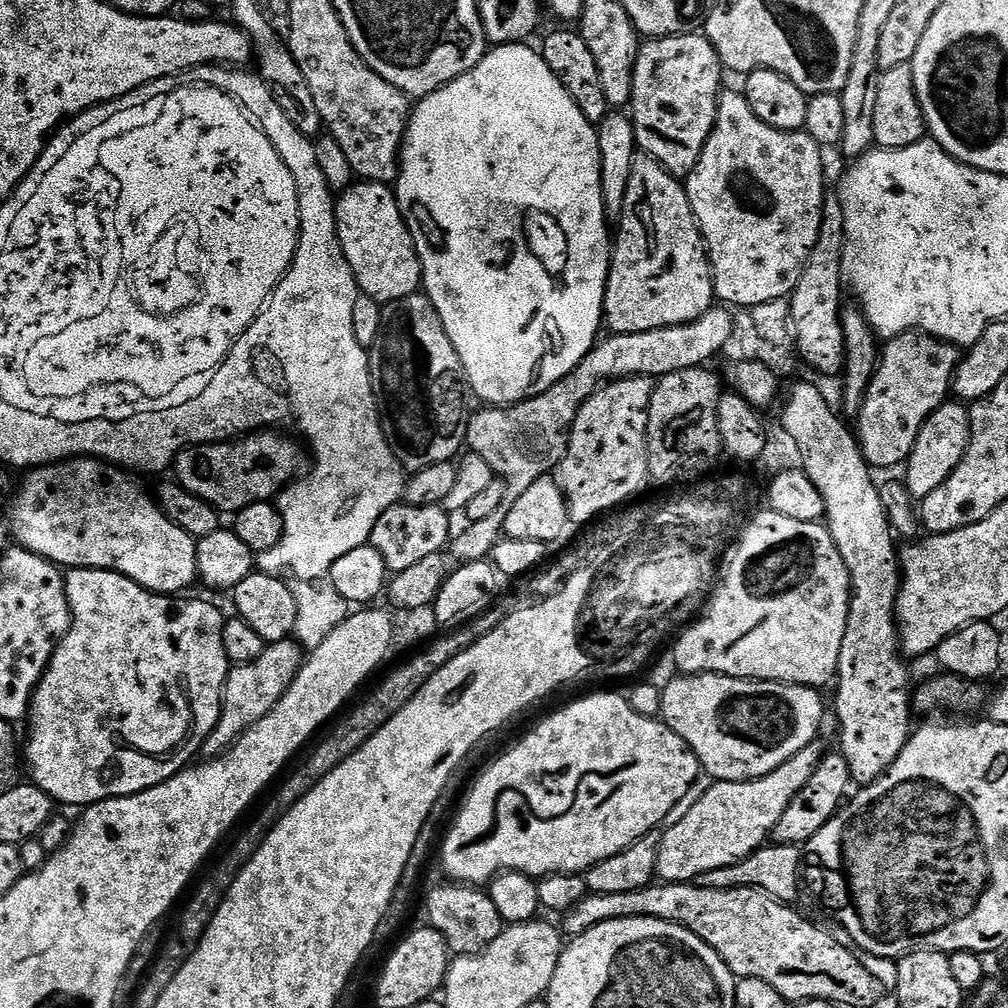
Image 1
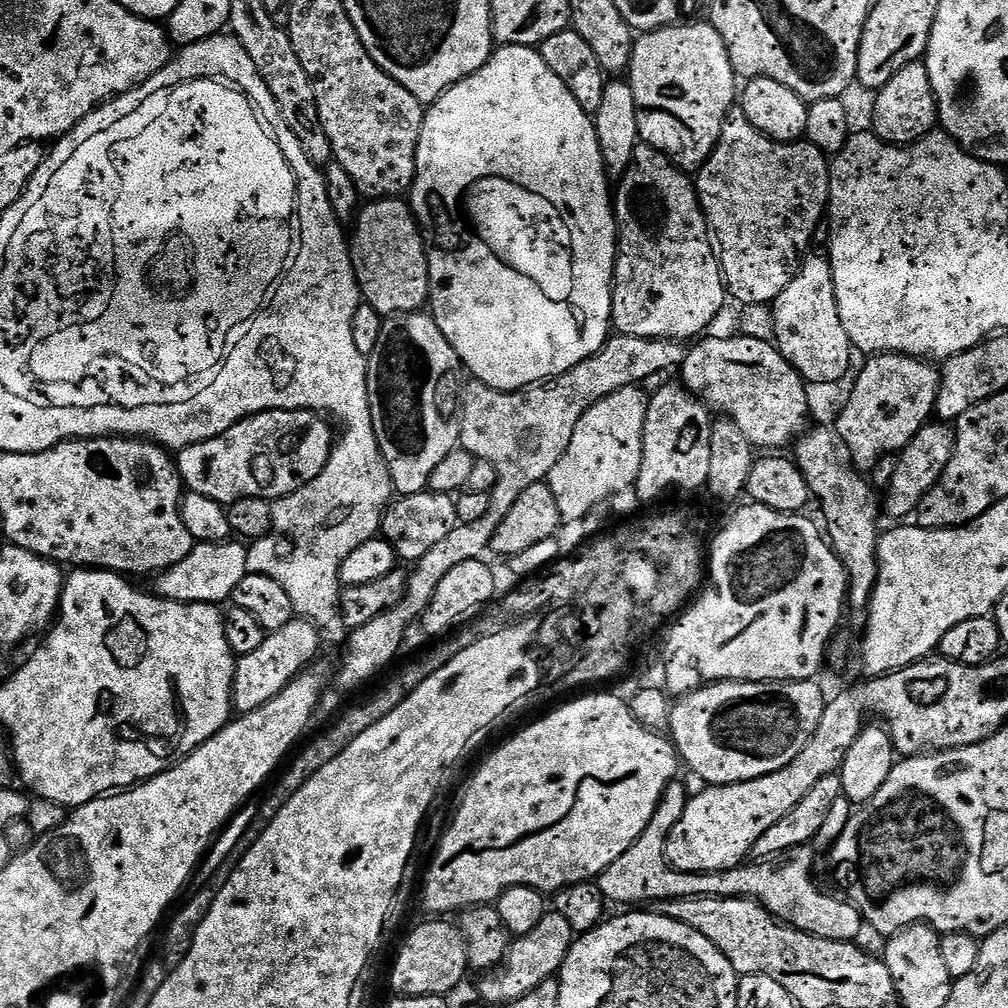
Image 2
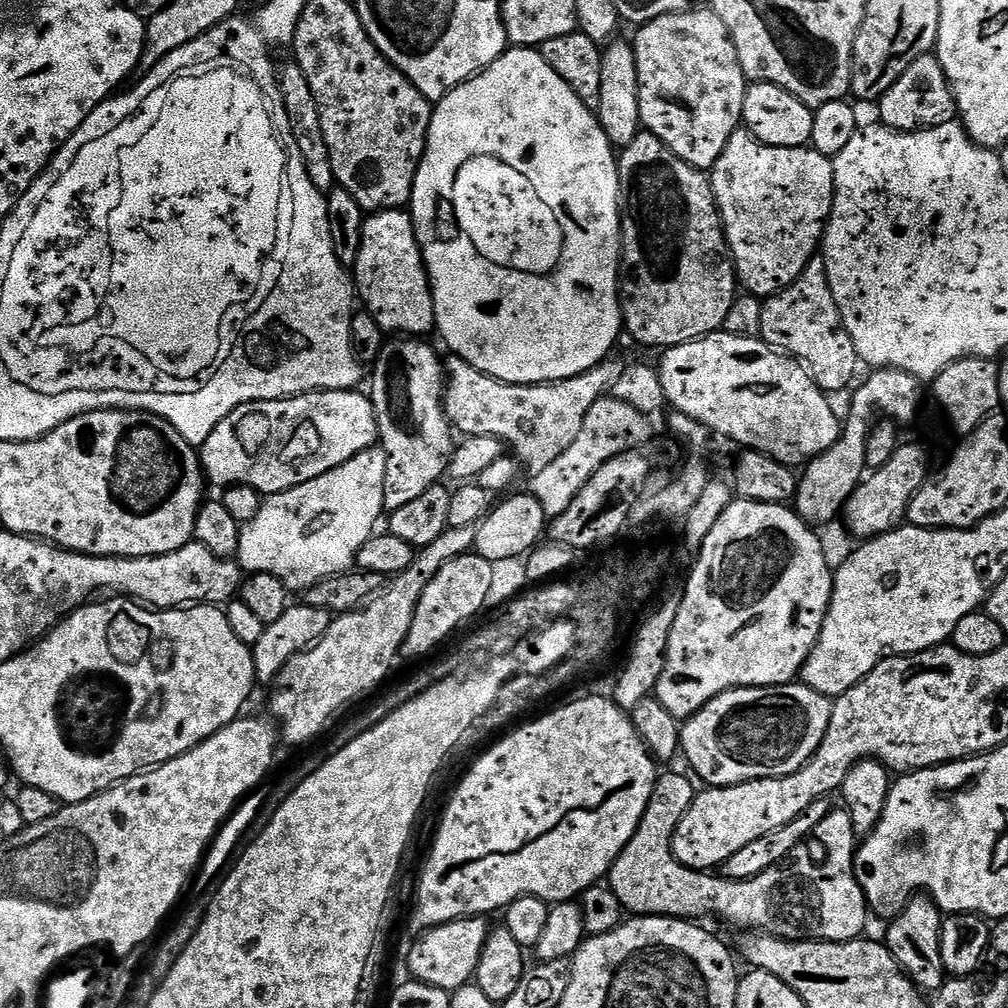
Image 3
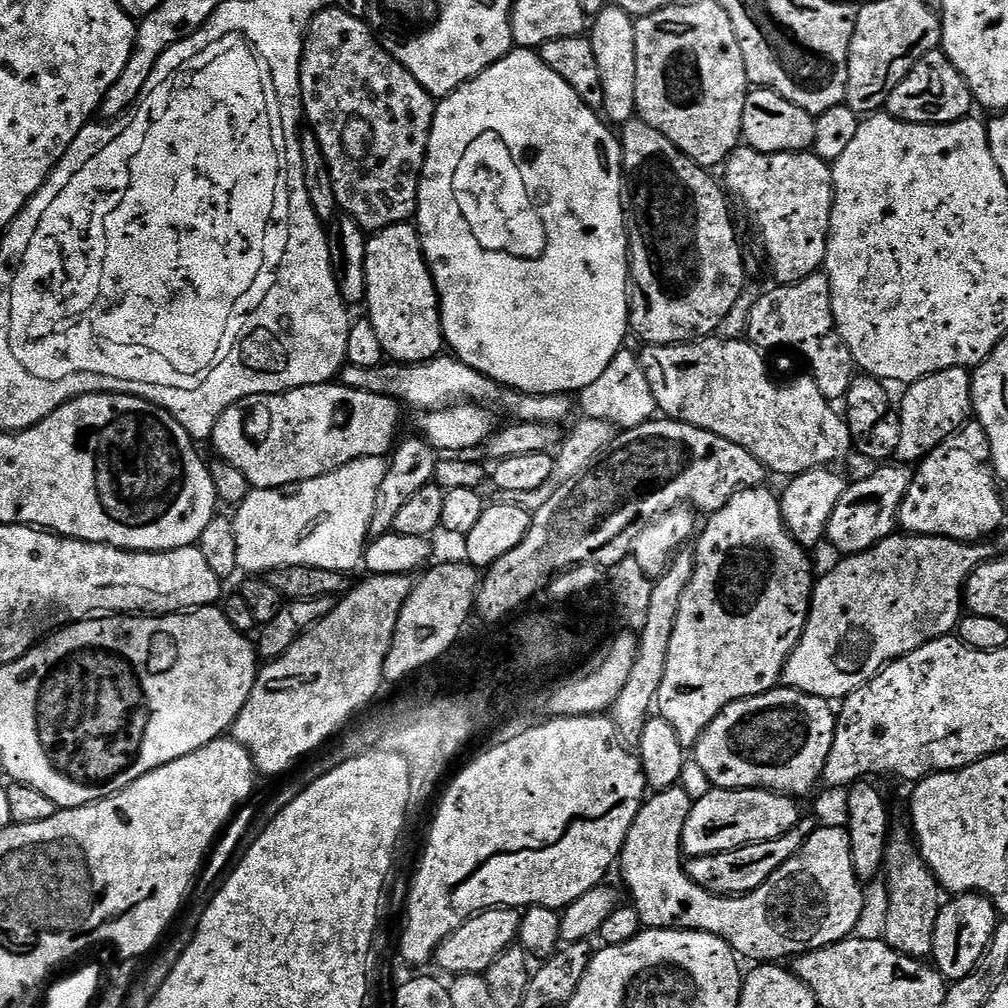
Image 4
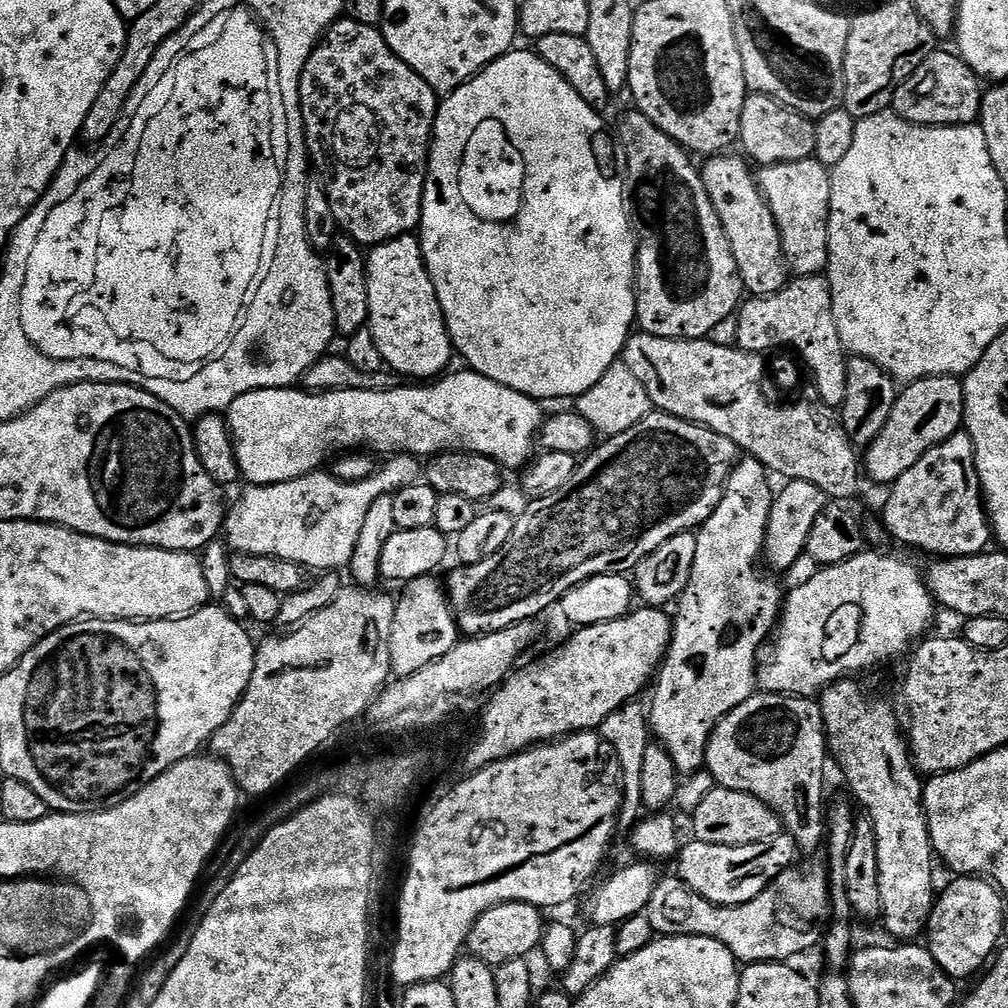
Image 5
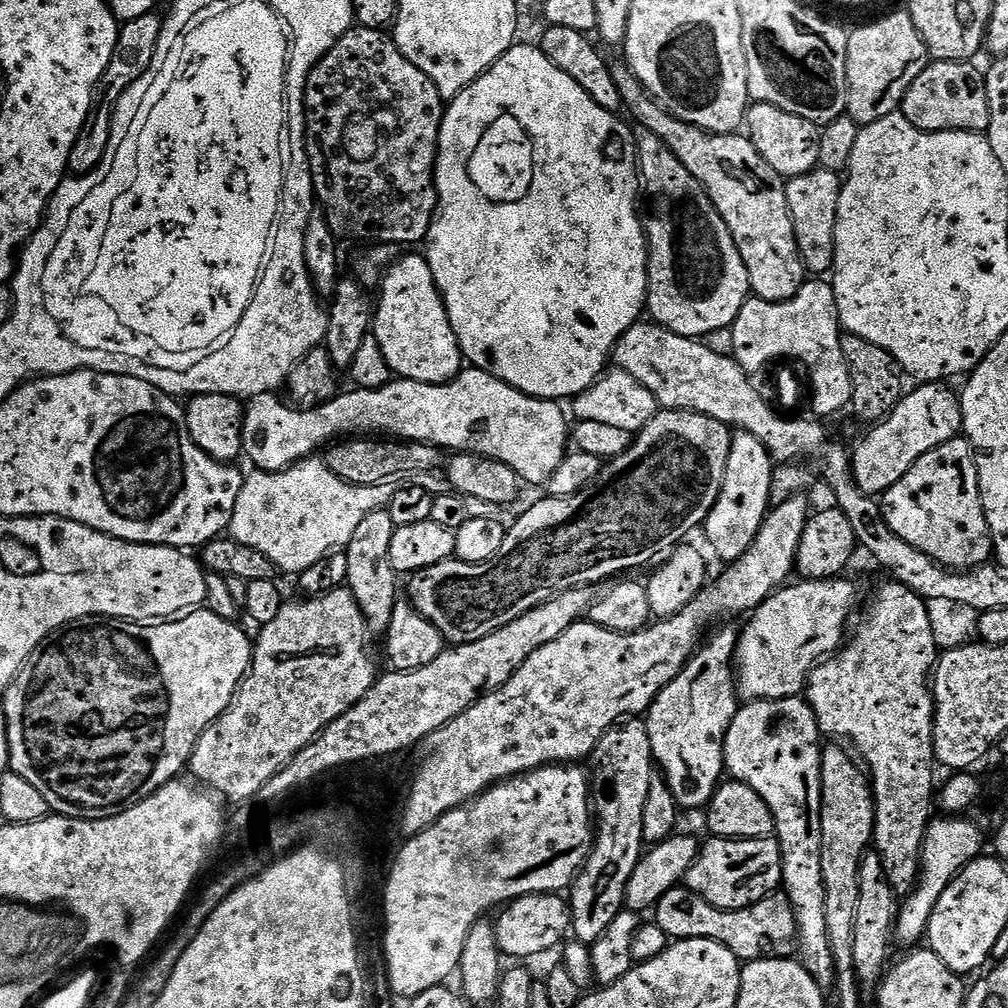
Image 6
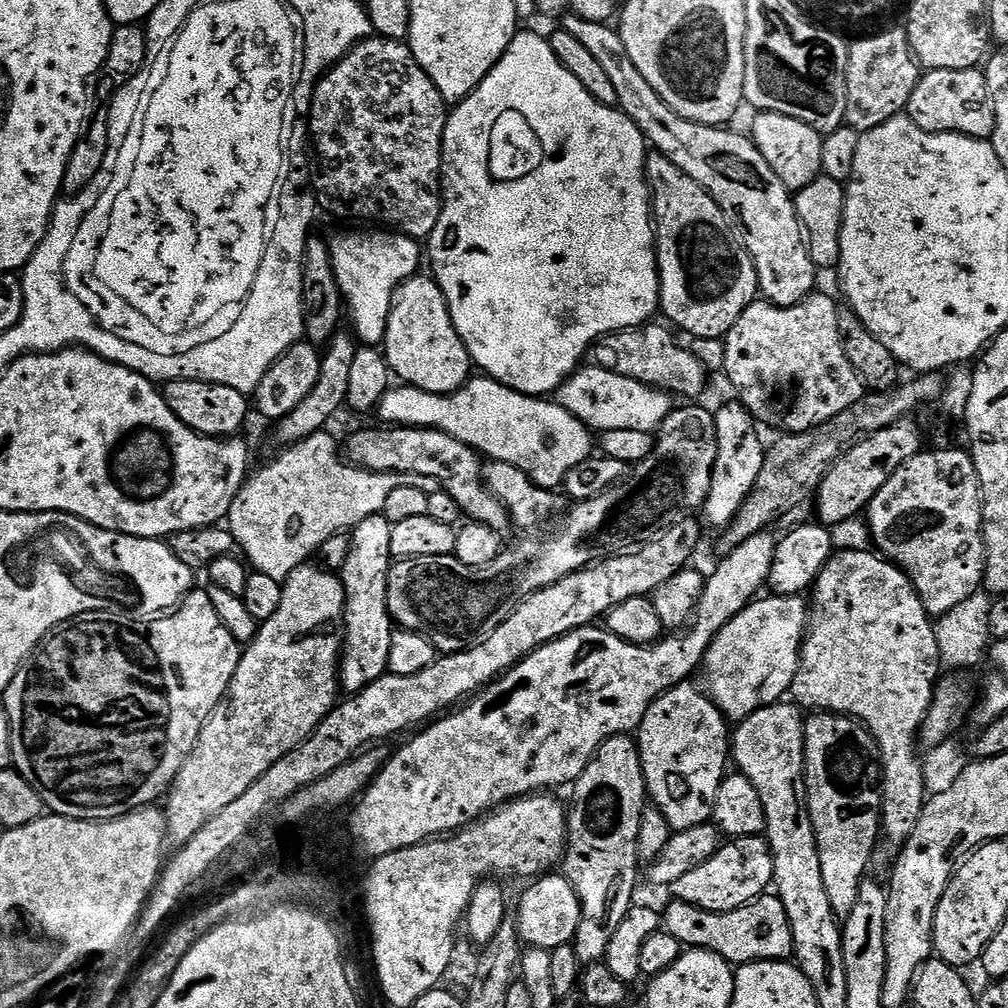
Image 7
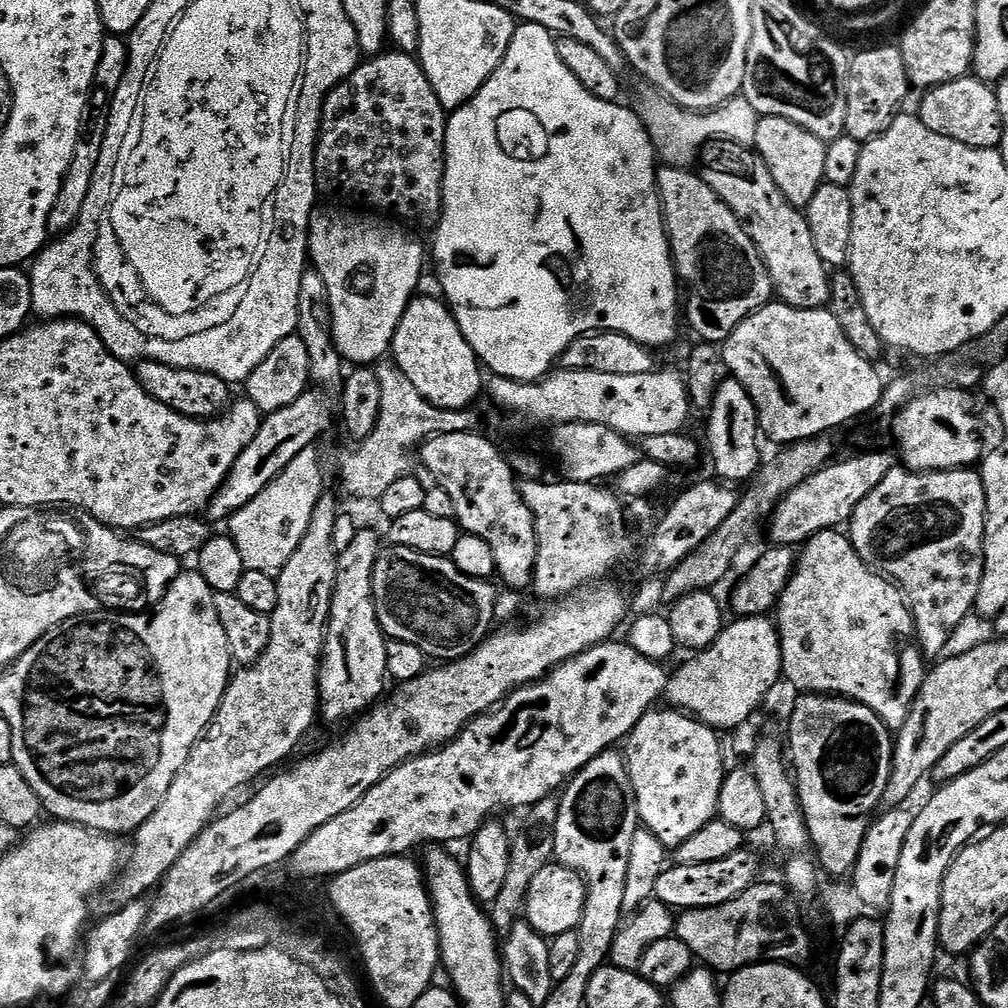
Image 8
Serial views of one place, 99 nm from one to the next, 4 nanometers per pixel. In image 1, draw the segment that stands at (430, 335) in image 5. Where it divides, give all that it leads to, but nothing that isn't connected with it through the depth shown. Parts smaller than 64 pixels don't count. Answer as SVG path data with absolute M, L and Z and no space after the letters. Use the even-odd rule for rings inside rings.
M356 182L346 191L339 193L335 201L336 233L344 251L346 262L354 274L356 284L363 295L374 298L383 306L394 302L398 298L406 298L410 294L421 291L422 273L420 259L416 253L416 243L410 234L407 222L400 212L396 201L396 193L387 184L371 182Z

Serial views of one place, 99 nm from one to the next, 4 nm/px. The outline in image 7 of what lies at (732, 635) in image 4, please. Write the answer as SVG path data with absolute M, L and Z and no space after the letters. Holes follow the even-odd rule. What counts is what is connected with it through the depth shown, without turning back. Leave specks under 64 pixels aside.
M743 403L724 404L715 409L716 417L716 445L718 454L714 462L714 474L710 482L708 501L704 503L702 516L709 520L717 530L723 530L742 509L747 496L754 490L755 482L762 471L762 464L766 451L766 444L760 441L756 433L757 421ZM685 682L663 692L646 710L634 739L640 747L647 795L669 826L679 830L709 823L712 807L718 798L718 786L726 775L724 767L730 764L730 724L707 691L703 687L695 688L692 682Z

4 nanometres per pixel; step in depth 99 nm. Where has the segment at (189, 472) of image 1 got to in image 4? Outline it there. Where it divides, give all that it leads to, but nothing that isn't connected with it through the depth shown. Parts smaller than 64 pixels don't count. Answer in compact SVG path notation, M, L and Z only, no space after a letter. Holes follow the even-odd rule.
M339 382L302 384L273 392L276 392L273 396L257 394L228 405L217 415L216 425L210 434L210 440L216 447L215 455L241 472L253 489L290 488L304 480L336 472L355 460L384 458L397 443L401 405L390 396L350 390Z

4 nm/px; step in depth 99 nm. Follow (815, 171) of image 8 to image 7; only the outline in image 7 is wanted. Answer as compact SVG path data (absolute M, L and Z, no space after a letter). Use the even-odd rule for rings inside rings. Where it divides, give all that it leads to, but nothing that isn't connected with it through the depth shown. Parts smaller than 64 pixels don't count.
M757 111L752 120L751 140L756 143L756 149L770 162L770 170L782 178L793 193L802 191L810 182L822 175L822 142L824 136L814 126L806 126L806 122L798 122L798 118L790 118L777 112Z

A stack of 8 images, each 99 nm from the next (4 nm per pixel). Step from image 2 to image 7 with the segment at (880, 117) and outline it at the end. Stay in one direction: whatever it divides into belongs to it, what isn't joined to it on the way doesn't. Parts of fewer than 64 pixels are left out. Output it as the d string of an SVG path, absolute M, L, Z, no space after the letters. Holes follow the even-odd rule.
M980 68L925 71L910 94L906 115L927 132L957 132L975 140L991 141L996 125L990 90Z

